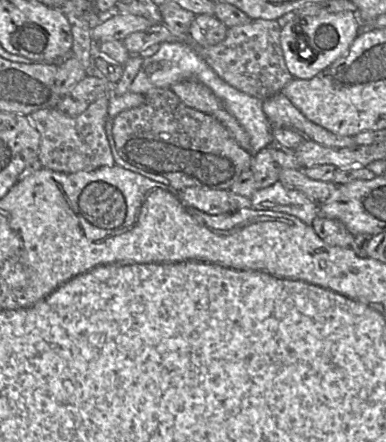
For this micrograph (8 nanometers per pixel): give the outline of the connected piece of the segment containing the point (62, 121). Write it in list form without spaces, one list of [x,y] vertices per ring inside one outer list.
[[[102,95],[78,116],[63,115],[56,108],[46,108],[26,115],[40,135],[38,161],[43,167],[65,173],[114,166],[111,145],[106,132],[110,95]]]

